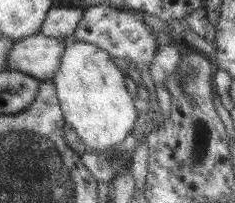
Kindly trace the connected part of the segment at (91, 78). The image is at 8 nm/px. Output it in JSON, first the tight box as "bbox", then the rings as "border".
{"bbox":[54,41,137,152],"border":[[[75,41],[64,46],[54,81],[59,108],[66,124],[76,132],[84,146],[96,152],[106,152],[122,142],[133,130],[137,112],[124,84],[123,71],[116,67],[113,57],[93,44]]]}

